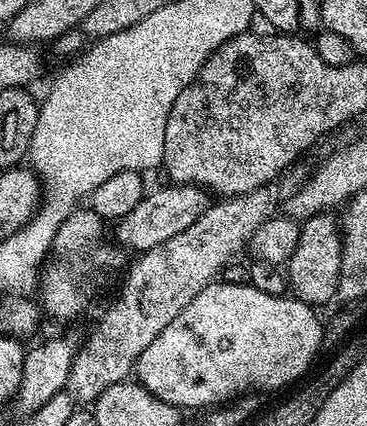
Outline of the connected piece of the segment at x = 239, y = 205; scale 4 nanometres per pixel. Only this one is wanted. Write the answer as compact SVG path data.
M284 174L277 182L261 186L257 190L248 192L246 196L229 196L215 202L219 204L212 203L205 210L205 214L201 214L201 218L197 218L197 222L189 226L189 230L181 230L181 234L173 234L169 242L153 246L136 259L139 261L131 269L130 267L126 269L128 272L123 280L123 293L108 306L107 313L99 320L99 329L88 338L84 348L78 349L71 367L67 388L80 405L90 405L102 392L109 390L109 386L128 379L134 373L135 363L141 358L145 346L149 346L149 342L153 342L153 338L157 338L157 334L161 334L161 330L165 330L165 326L169 326L169 322L173 322L173 318L177 318L177 314L181 314L181 310L185 310L185 306L189 306L189 302L193 302L193 298L197 298L201 290L205 290L205 286L216 283L223 269L232 263L234 256L231 255L241 251L242 248L244 251L245 245L255 231L267 219L276 215L278 208L275 207L278 204L280 207L287 197L300 187L301 180L291 175Z

